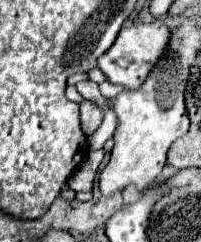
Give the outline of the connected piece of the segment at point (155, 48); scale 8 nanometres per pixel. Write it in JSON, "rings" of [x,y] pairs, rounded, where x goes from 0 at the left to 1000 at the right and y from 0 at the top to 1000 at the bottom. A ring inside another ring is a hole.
{"rings":[[[771,87],[741,103],[672,103],[672,95],[622,103],[622,112],[602,112],[602,136],[582,145],[572,178],[532,202],[532,219],[512,219],[483,244],[483,277],[522,302],[532,335],[632,360],[632,368],[682,368],[741,310],[751,277],[791,252],[801,219],[821,211],[821,194],[841,178],[841,136],[851,128],[801,87]]]}

